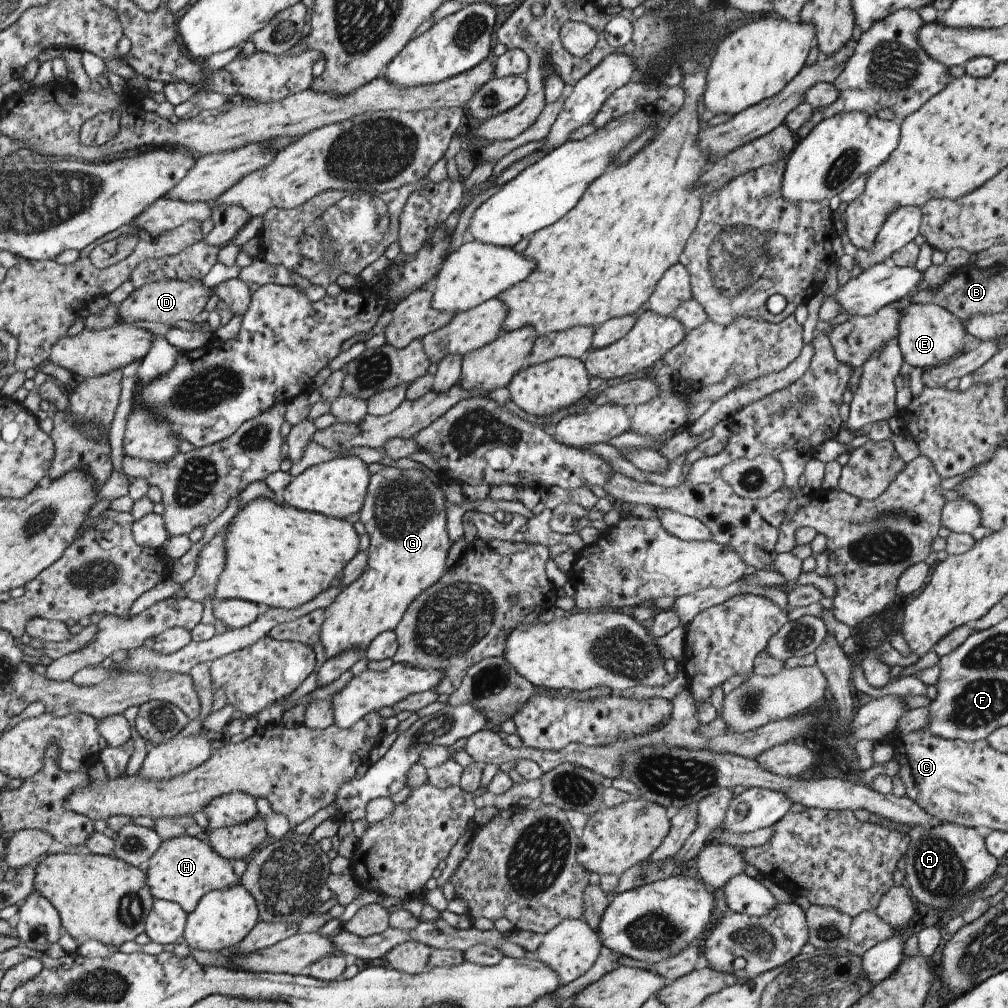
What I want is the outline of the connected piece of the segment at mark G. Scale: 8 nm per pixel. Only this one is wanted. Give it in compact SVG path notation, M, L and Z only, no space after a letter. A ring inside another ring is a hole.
M405 462L405 467L385 466L369 478L367 495L360 511L360 519L370 539L367 548L368 560L362 574L342 589L325 608L325 619L321 626L320 642L327 658L339 655L348 649L362 649L381 632L393 631L399 625L410 603L421 592L436 584L446 570L448 550L453 544L446 529L446 498L442 487L430 478L430 471L422 465Z

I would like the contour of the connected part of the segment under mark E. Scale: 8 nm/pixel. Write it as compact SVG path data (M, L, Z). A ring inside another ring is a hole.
M911 303L901 310L898 321L898 342L903 360L912 366L924 368L925 366L936 366L942 360L956 358L964 354L968 334L962 324L962 320L956 318L943 306L931 303Z

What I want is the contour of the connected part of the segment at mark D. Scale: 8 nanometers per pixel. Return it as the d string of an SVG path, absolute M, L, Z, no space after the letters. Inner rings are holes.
M196 279L149 283L134 289L126 300L118 304L120 322L134 324L138 321L148 321L172 326L180 321L193 321L205 310L206 302L213 299L214 289L204 286L202 281Z

